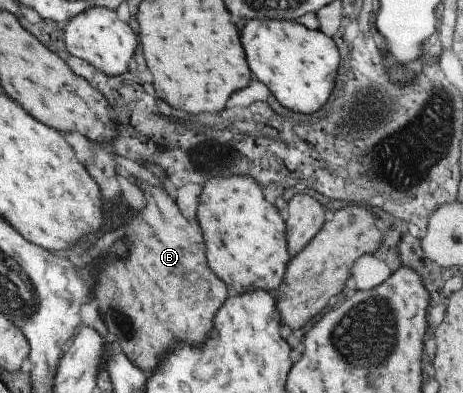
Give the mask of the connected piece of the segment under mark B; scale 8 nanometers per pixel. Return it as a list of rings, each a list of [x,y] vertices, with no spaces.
[[[138,180],[138,186],[143,190],[146,206],[140,210],[138,214],[132,217],[132,224],[126,228],[126,240],[130,242],[130,258],[122,260],[122,262],[106,262],[106,266],[102,266],[102,274],[98,274],[98,286],[94,290],[94,298],[100,300],[100,316],[108,328],[110,334],[116,336],[116,340],[120,343],[122,352],[144,372],[154,372],[154,368],[163,361],[165,356],[171,351],[175,343],[183,343],[191,347],[202,347],[203,344],[210,338],[210,333],[213,332],[213,320],[216,313],[221,309],[221,306],[230,298],[232,292],[222,280],[220,280],[212,269],[208,266],[206,258],[205,240],[201,226],[196,218],[187,219],[182,214],[180,207],[175,203],[170,196],[166,194],[162,187],[152,186],[142,183]]]

